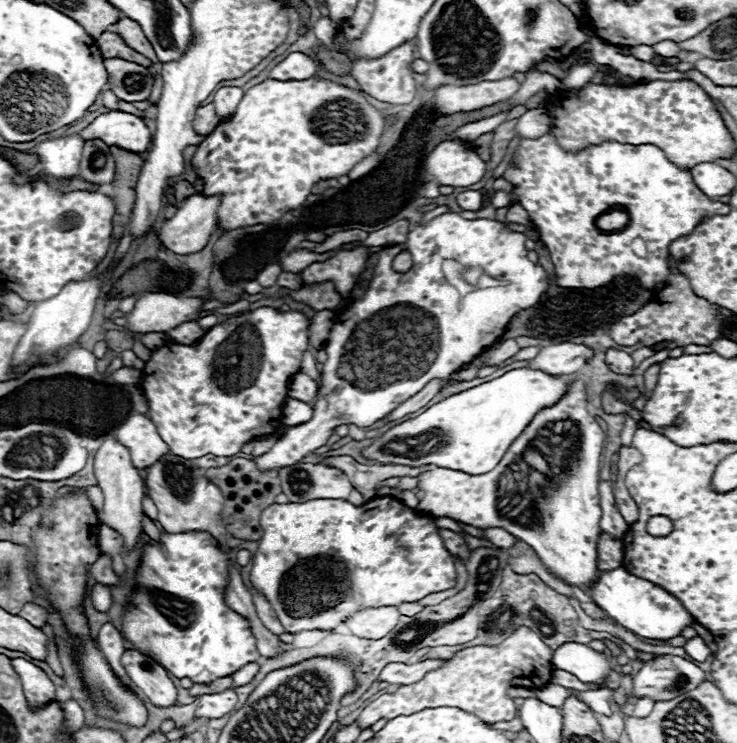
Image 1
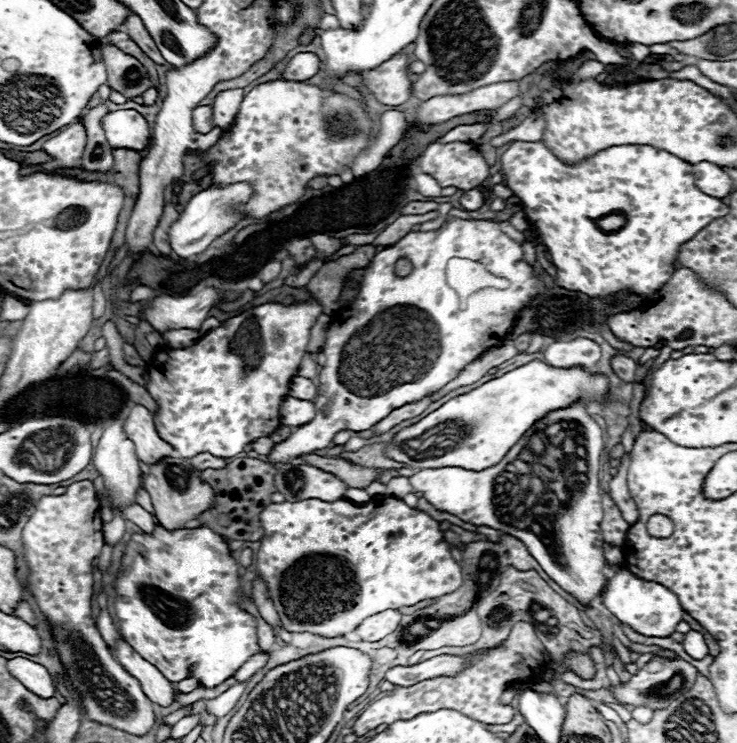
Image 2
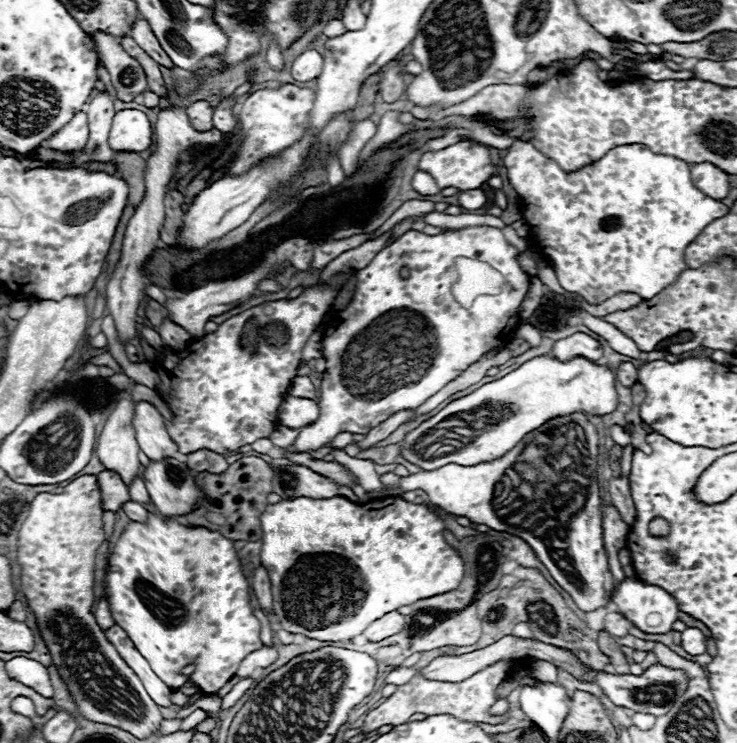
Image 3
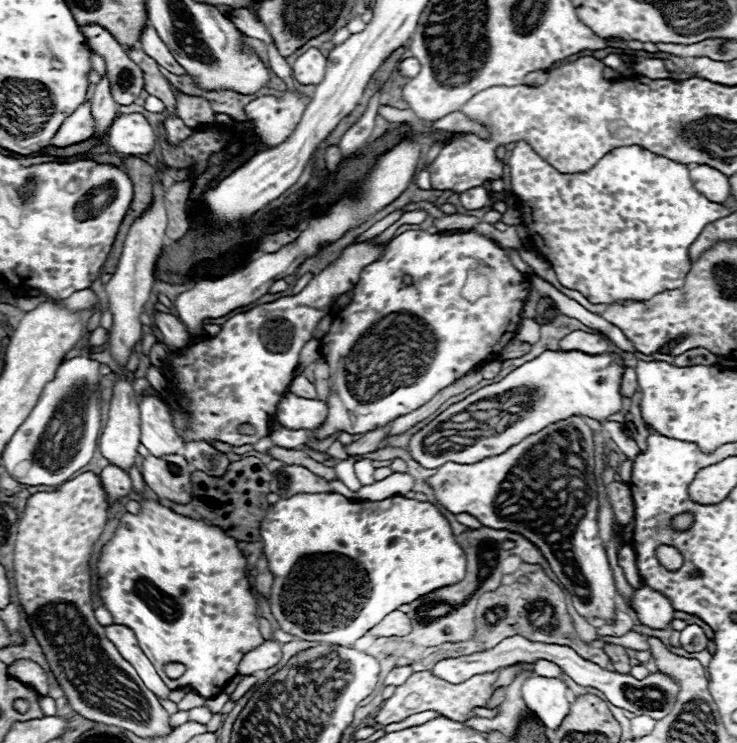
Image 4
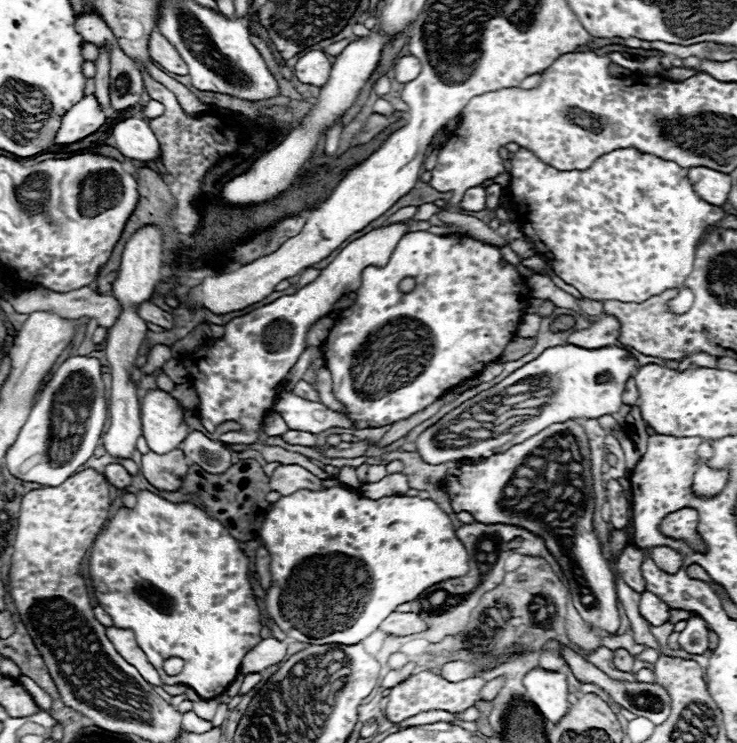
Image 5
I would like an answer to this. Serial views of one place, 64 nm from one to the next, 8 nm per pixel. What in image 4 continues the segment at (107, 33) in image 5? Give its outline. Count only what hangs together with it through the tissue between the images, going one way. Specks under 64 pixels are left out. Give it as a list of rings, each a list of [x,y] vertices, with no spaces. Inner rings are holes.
[[[82,26],[82,32],[86,32],[86,40],[90,40],[92,50],[106,62],[114,100],[122,106],[132,104],[144,90],[144,74],[138,64],[128,58],[118,40],[102,26]]]

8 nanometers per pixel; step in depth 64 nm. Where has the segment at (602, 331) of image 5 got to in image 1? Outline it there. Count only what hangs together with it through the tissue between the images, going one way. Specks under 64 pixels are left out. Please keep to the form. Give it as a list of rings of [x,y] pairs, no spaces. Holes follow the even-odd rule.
[[[574,342],[550,344],[542,348],[532,360],[528,360],[526,368],[542,370],[550,376],[566,376],[578,372],[586,360],[592,356],[592,350]]]

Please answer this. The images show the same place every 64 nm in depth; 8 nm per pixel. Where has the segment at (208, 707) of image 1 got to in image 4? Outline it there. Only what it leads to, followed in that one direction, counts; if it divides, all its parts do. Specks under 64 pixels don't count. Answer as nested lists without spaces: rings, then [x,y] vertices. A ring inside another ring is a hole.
[[[244,676],[244,678],[240,680],[240,684],[236,686],[236,690],[230,694],[230,700],[232,700],[232,702],[240,700],[240,698],[242,698],[242,696],[244,696],[244,694],[246,694],[246,692],[256,684],[256,682],[258,682],[258,680],[256,680],[254,676]]]

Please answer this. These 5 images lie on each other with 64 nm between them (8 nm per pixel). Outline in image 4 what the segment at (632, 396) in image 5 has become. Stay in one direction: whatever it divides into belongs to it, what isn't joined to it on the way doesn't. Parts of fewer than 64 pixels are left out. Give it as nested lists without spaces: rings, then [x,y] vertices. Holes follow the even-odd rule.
[[[624,368],[624,372],[622,372],[622,394],[624,396],[632,396],[634,392],[636,392],[636,388],[638,388],[638,384],[636,384],[636,372],[634,372],[634,368]]]

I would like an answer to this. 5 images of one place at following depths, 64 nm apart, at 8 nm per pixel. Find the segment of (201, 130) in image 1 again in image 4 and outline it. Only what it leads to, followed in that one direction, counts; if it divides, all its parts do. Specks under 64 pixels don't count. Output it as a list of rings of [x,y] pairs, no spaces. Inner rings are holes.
[[[174,90],[178,100],[178,116],[190,126],[190,128],[202,128],[214,124],[214,110],[210,108],[210,102],[196,96],[184,96],[178,90]]]

